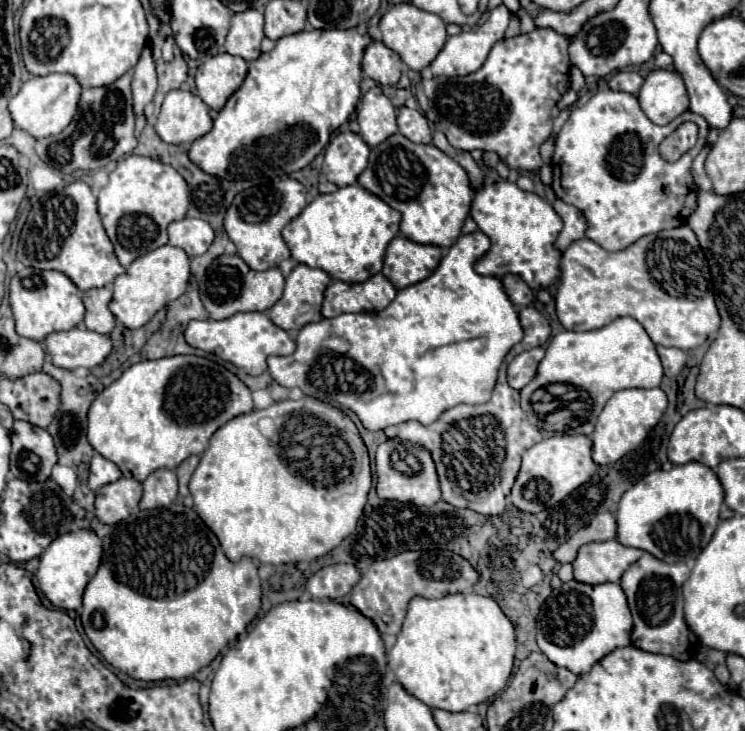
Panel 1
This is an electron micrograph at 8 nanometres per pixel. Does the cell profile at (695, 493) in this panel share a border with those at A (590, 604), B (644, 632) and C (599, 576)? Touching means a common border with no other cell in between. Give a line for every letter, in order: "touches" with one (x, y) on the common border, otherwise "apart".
A: apart
B: touches (666, 561)
C: touches (628, 545)

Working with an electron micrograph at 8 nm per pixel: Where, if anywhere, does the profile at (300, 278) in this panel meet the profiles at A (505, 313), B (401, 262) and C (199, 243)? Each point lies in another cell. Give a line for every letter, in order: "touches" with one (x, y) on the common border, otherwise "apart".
A: touches (308, 323)
B: apart
C: apart

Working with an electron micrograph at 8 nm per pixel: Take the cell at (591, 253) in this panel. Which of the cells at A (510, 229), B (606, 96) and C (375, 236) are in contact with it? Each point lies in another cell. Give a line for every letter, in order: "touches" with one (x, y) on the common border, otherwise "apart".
A: touches (559, 269)
B: touches (633, 242)
C: apart

